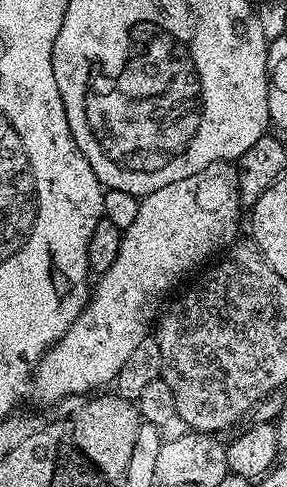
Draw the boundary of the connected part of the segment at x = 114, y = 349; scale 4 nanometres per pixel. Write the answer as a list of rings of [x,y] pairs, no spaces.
[[[230,161],[213,163],[205,167],[205,171],[197,171],[197,175],[189,175],[189,179],[177,179],[177,183],[169,183],[169,187],[161,187],[142,198],[133,227],[123,230],[121,251],[117,251],[113,267],[109,267],[109,271],[105,271],[96,280],[99,281],[96,285],[94,282],[87,305],[73,327],[69,327],[69,331],[65,331],[58,343],[51,346],[39,360],[33,373],[33,393],[35,389],[36,395],[45,404],[51,405],[54,401],[55,404],[61,403],[78,393],[91,395],[110,386],[121,371],[125,359],[129,359],[131,352],[140,345],[141,339],[152,332],[164,304],[163,296],[182,277],[190,278],[196,270],[206,266],[216,255],[222,254],[238,238],[235,236],[239,233],[239,212],[241,206],[237,171]]]

